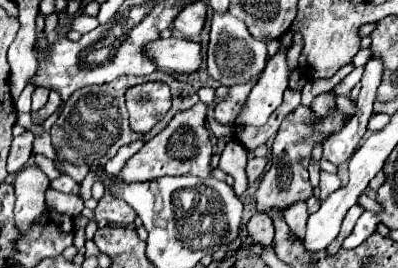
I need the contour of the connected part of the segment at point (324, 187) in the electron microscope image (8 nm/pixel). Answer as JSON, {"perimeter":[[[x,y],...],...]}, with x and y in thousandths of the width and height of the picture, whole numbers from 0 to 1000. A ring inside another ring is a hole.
{"perimeter":[[[804,646],[804,750],[819,750],[819,735],[839,713],[839,698],[854,698],[854,668],[849,653],[824,653],[824,646]]]}

